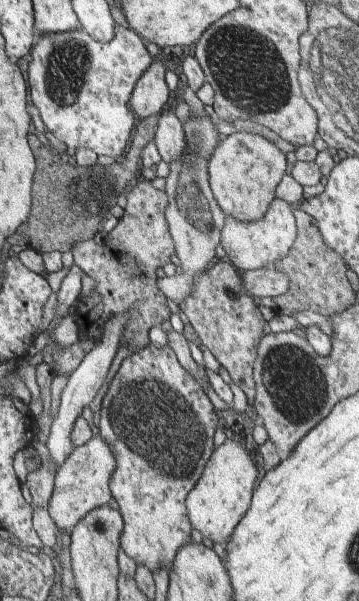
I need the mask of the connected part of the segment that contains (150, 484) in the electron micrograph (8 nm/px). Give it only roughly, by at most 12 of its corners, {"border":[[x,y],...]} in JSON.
{"border":[[169,346],[123,360],[100,437],[120,546],[170,568],[216,409]]}

